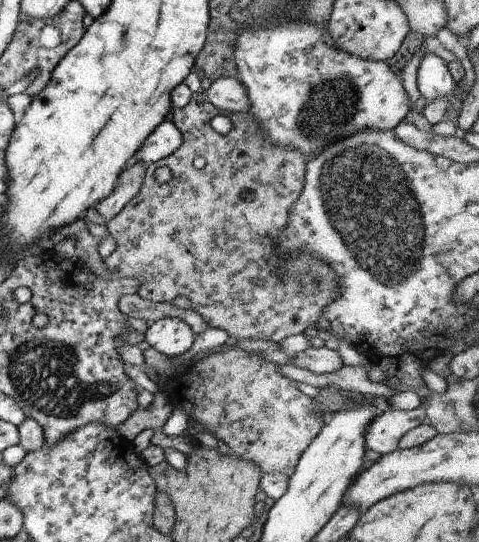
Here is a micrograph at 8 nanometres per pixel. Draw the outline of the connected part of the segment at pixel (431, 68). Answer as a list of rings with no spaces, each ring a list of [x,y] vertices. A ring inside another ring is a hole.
[[[427,52],[421,58],[416,71],[416,86],[425,104],[436,98],[446,98],[449,105],[454,102],[452,90],[455,84],[447,66],[447,62],[433,52]]]

